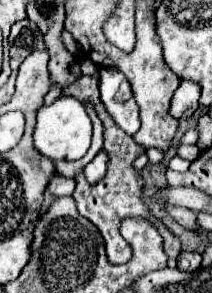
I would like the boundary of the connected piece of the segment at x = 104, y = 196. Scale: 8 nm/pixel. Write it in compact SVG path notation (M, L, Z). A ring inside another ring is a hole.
M79 76L75 82L67 84L63 88L63 94L71 94L75 98L79 98L81 102L89 100L95 104L95 110L99 114L99 118L103 120L103 126L105 126L105 144L103 144L103 150L107 150L107 154L111 156L111 162L109 162L109 170L107 170L107 176L103 178L103 182L95 184L95 186L89 186L87 180L83 178L83 174L77 174L75 180L77 180L77 188L75 188L75 202L77 202L77 208L79 208L79 214L85 216L89 222L93 222L103 240L105 240L105 250L107 250L107 258L111 264L124 264L129 261L132 256L132 249L124 240L119 232L119 226L121 218L125 216L145 216L145 218L153 218L161 236L163 236L163 244L165 244L165 254L169 258L177 258L179 252L181 252L181 242L177 236L173 236L169 232L169 228L159 222L147 208L145 200L143 200L143 178L141 178L141 172L133 168L133 162L137 160L137 156L143 154L143 146L137 144L133 140L133 136L125 134L117 124L115 120L111 118L111 114L105 110L105 106L99 102L99 90L97 90L97 78L95 76Z

